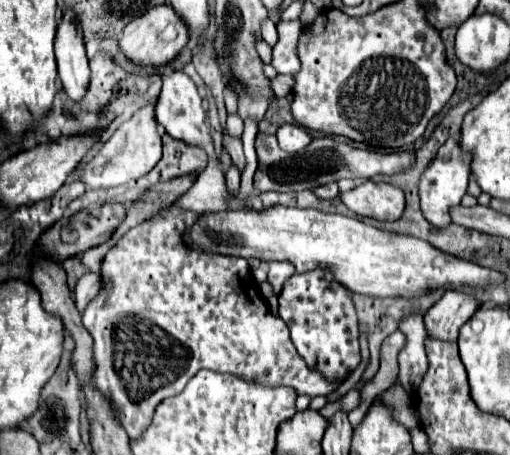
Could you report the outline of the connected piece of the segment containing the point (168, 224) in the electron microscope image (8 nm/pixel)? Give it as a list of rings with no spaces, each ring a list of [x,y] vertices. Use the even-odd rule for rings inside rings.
[[[170,205],[158,211],[156,219],[146,219],[144,223],[136,225],[134,229],[130,229],[106,255],[104,263],[102,263],[102,291],[96,297],[96,301],[92,301],[86,311],[82,313],[82,323],[88,329],[88,333],[94,339],[94,371],[92,371],[92,387],[96,391],[100,391],[112,405],[112,411],[116,411],[116,417],[120,421],[120,425],[126,429],[130,439],[138,439],[146,427],[152,423],[152,415],[158,407],[160,401],[164,401],[166,397],[178,395],[184,391],[186,383],[200,371],[200,369],[210,369],[216,373],[230,373],[230,375],[240,375],[242,379],[248,379],[248,383],[260,383],[266,387],[292,387],[298,395],[310,395],[310,397],[318,397],[318,395],[330,395],[334,393],[336,385],[328,383],[322,375],[316,375],[314,371],[308,371],[308,367],[304,367],[304,359],[300,359],[300,355],[296,355],[296,349],[292,347],[292,341],[288,339],[288,327],[282,323],[280,317],[274,317],[266,305],[266,301],[262,299],[260,291],[258,291],[258,283],[252,277],[252,271],[246,263],[246,259],[242,257],[232,257],[232,255],[220,255],[216,251],[198,251],[194,247],[188,247],[184,241],[184,233],[202,217],[202,213],[194,213],[194,211],[186,211],[182,207]]]

